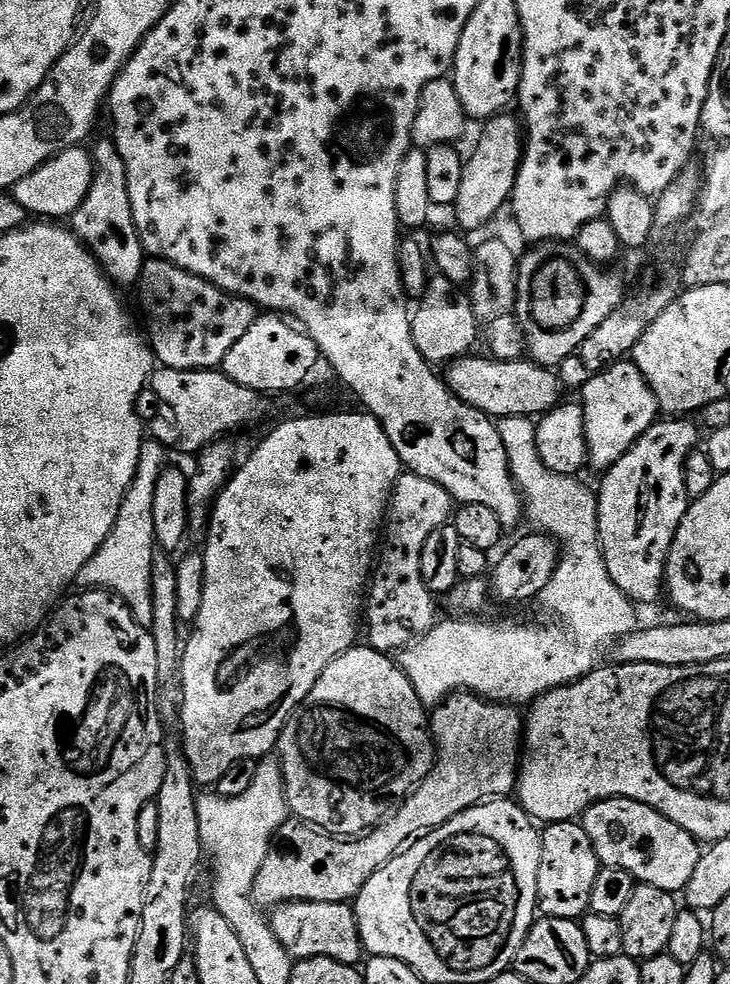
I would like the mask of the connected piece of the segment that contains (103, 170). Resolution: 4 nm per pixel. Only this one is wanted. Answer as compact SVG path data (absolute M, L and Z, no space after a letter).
M115 139L100 140L96 145L91 145L90 151L96 169L82 206L78 206L70 218L70 227L72 233L95 256L105 276L117 289L125 290L131 284L132 287L139 285L146 259L138 230L134 226L134 210L130 206L128 167L126 162L122 162L122 154L118 154Z

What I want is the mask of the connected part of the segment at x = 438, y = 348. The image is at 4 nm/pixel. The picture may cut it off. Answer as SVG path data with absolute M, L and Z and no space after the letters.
M439 274L433 275L428 281L426 294L419 297L417 306L411 313L412 337L414 346L433 366L447 366L462 356L473 351L476 344L476 327L478 321L476 312L472 308L472 298L467 291L461 290L457 285Z

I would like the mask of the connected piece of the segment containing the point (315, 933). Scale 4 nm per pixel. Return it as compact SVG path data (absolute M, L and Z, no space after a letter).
M296 900L293 904L277 904L271 909L270 923L278 942L286 946L293 961L334 958L334 962L356 966L365 959L366 953L360 940L356 910L351 903Z

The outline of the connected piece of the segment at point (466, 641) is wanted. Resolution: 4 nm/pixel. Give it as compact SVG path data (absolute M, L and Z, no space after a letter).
M505 416L499 421L502 446L506 446L506 458L510 462L512 477L524 497L524 515L527 523L532 523L537 533L552 537L562 546L560 563L556 565L550 582L542 589L538 605L552 621L549 624L491 624L484 618L441 619L425 636L415 644L408 645L399 653L400 668L410 678L410 686L426 706L441 704L443 700L458 692L470 692L493 702L507 702L512 706L531 705L532 701L544 693L573 684L588 676L595 668L601 667L604 651L615 645L623 636L636 631L637 605L610 578L606 570L604 551L600 545L598 526L597 493L592 492L575 476L554 474L542 462L536 441L537 421L531 416Z

